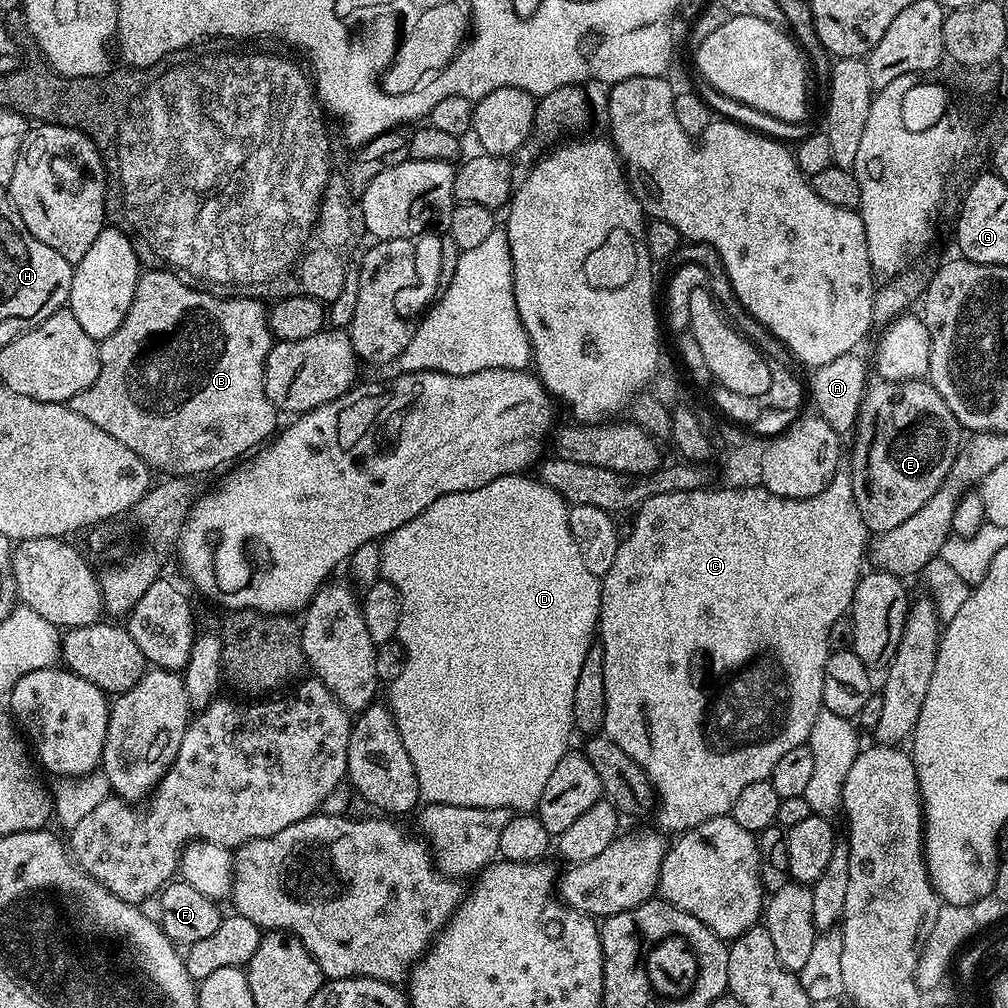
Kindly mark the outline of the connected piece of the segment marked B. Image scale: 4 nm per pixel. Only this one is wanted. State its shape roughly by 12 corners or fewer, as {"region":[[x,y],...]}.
{"region":[[141,271],[70,407],[160,474],[277,431],[256,300]]}

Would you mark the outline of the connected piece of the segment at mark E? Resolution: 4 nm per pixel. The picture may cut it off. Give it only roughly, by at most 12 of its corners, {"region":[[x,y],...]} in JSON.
{"region":[[924,378],[873,383],[854,498],[872,534],[934,498],[962,443]]}

